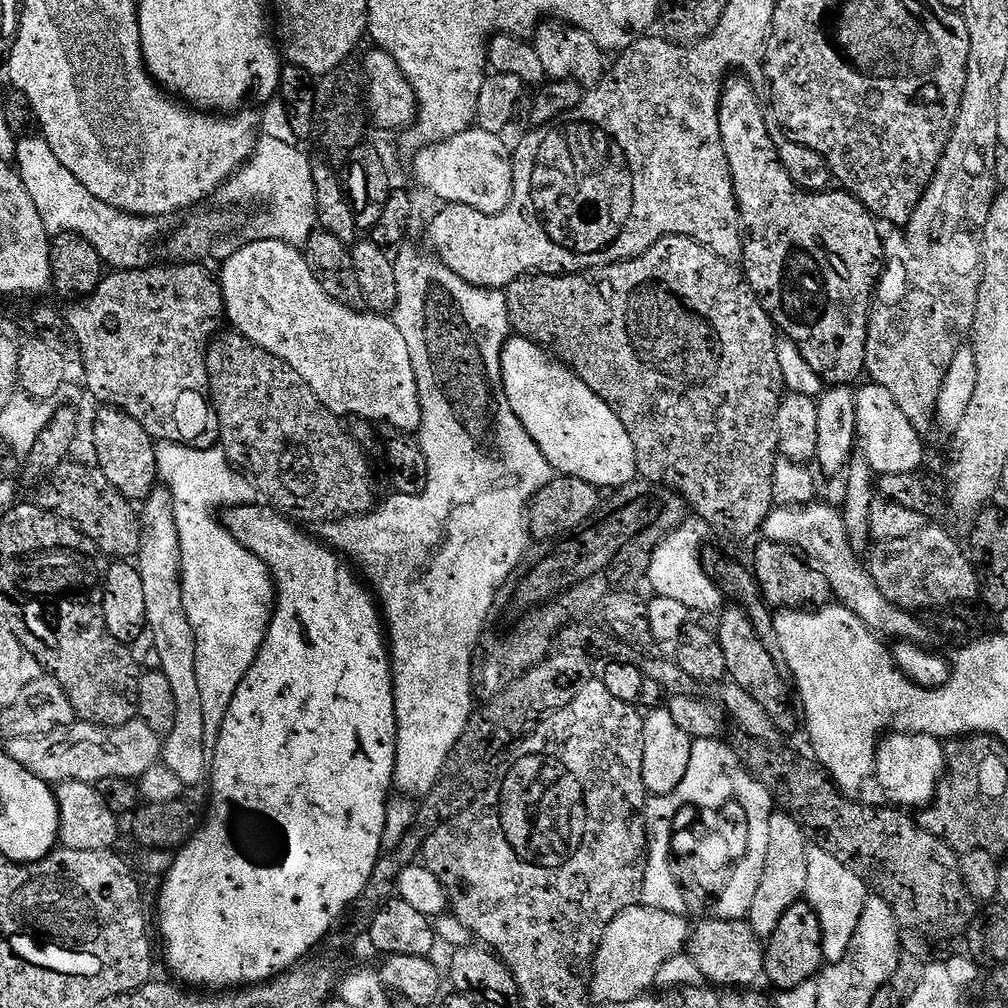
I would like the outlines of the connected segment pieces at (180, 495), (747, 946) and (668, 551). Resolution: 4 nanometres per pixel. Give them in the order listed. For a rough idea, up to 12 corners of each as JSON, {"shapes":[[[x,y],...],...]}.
{"shapes":[[[218,444],[155,447],[204,742],[264,645],[267,566],[212,511]],[[709,918],[686,955],[709,985],[744,990],[766,944],[747,920]],[[689,516],[652,552],[655,595],[717,615],[724,595],[700,553],[712,535]]]}

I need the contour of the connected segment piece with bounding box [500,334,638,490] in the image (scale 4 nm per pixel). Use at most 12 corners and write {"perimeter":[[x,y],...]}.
{"perimeter":[[509,335],[510,410],[559,475],[637,479],[618,414],[547,348]]}

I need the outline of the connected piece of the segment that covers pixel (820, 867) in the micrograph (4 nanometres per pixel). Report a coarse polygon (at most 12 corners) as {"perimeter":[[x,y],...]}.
{"perimeter":[[815,846],[806,854],[804,900],[822,926],[825,965],[850,950],[865,877]]}

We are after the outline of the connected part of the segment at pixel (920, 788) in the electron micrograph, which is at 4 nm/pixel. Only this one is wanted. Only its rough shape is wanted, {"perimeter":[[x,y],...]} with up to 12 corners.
{"perimeter":[[892,734],[876,750],[875,783],[900,810],[931,805],[946,748]]}

